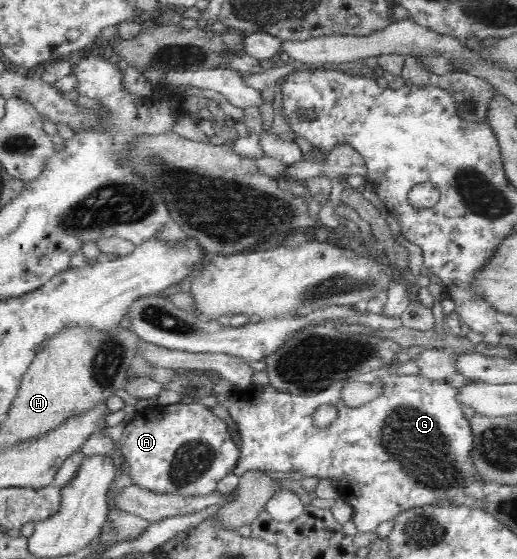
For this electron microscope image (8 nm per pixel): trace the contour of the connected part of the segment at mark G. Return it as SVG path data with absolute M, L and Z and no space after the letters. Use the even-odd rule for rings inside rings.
M382 365L379 369L375 371L368 371L362 374L358 374L354 377L354 381L362 381L364 383L374 383L374 381L380 381L384 383L384 394L374 401L370 401L367 405L362 405L361 407L349 407L344 403L341 397L341 392L343 387L348 382L346 380L336 381L335 383L328 384L328 387L322 388L320 391L314 393L314 395L294 395L292 393L279 391L272 384L268 384L265 387L250 386L247 389L240 389L240 387L235 387L232 392L230 399L226 399L225 403L218 401L218 397L206 397L206 399L201 397L188 397L183 396L180 399L180 403L188 404L200 404L209 410L214 409L216 405L226 405L228 412L230 412L231 419L235 421L238 427L239 434L242 438L242 448L241 456L239 459L238 466L233 472L242 478L242 475L247 475L250 471L262 471L262 472L287 472L287 471L297 471L303 476L308 477L330 477L335 481L338 481L338 493L340 496L344 497L346 501L352 505L354 508L354 517L352 517L352 522L356 525L358 533L374 533L376 528L380 523L385 521L390 521L395 515L398 515L401 511L406 511L406 509L418 506L427 505L450 505L456 507L469 507L469 509L480 509L484 510L488 507L488 500L486 500L486 487L487 481L485 481L485 476L481 475L477 465L474 464L474 458L472 458L472 451L474 451L474 432L472 432L472 426L470 425L470 420L464 417L464 408L461 405L460 388L454 387L452 384L446 384L443 381L435 381L434 379L429 379L428 377L423 377L420 374L416 375L398 375L392 365ZM320 405L336 405L339 410L338 420L334 421L328 429L318 429L314 427L311 416L314 415L314 411L320 407Z

